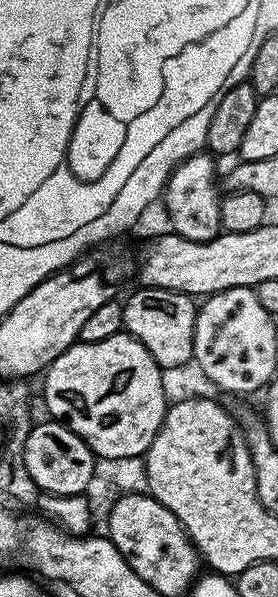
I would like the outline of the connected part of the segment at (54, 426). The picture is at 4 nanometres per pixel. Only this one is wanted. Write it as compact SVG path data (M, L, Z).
M46 421L47 423L36 422L27 435L23 446L23 460L29 469L29 477L39 486L40 492L49 494L51 497L64 497L68 495L82 495L86 492L93 477L96 455L89 449L89 445L77 433L73 433L70 427L58 421Z

